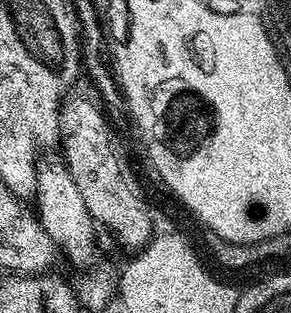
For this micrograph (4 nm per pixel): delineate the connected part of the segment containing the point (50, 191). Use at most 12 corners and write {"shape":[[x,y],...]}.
{"shape":[[63,162],[39,164],[34,207],[63,258],[95,261],[98,227]]}

